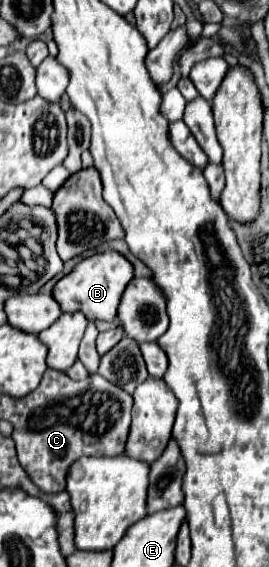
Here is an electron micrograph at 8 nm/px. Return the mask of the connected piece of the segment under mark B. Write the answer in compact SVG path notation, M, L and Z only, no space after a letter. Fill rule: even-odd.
M108 249L88 259L82 259L66 277L62 277L54 287L54 299L60 303L62 311L82 311L90 321L112 321L116 317L120 297L132 277L132 263L118 251Z

